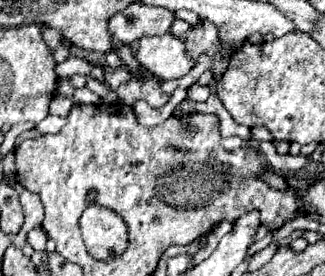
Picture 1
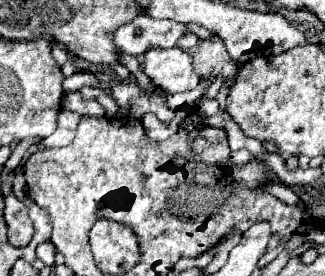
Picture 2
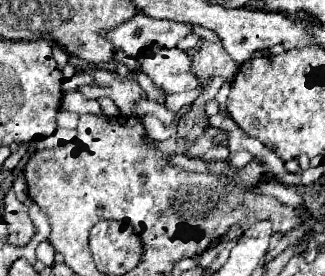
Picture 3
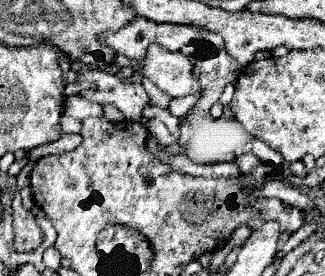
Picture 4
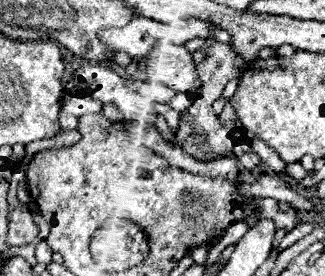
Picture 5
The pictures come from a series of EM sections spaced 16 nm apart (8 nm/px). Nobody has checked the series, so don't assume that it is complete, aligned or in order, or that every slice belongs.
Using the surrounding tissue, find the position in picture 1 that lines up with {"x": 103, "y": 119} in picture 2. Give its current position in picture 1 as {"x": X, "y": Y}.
{"x": 94, "y": 105}

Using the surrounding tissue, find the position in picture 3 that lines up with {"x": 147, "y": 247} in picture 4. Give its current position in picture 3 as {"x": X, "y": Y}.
{"x": 140, "y": 243}

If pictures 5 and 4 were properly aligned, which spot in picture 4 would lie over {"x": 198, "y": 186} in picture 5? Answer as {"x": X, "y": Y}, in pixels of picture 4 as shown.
{"x": 201, "y": 191}

